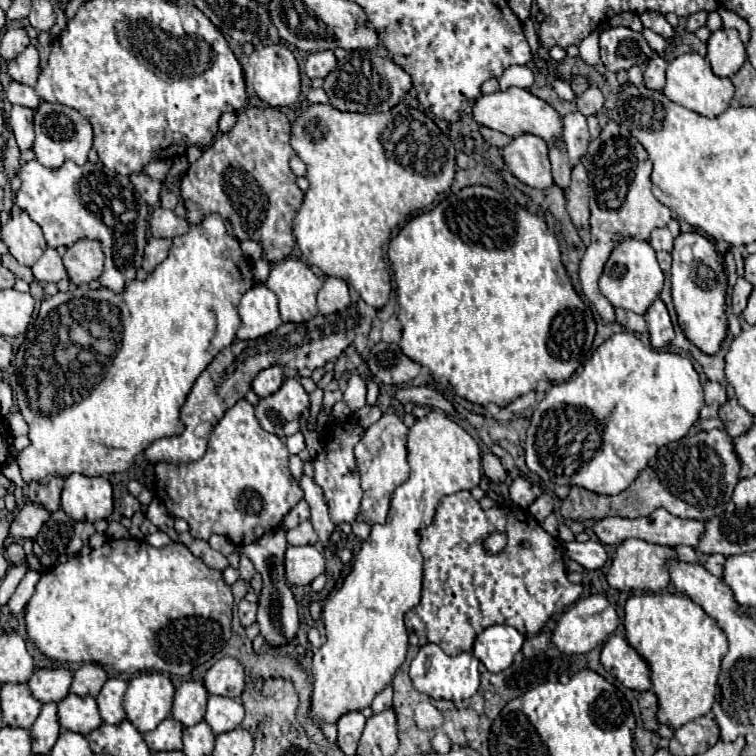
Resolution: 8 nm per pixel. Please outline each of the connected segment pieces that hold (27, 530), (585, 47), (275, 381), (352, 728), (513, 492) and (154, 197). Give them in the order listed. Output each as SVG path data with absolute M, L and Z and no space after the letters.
M24 502L18 506L16 516L12 520L10 526L10 538L4 540L4 546L12 544L14 540L20 538L36 538L36 534L40 532L42 524L48 520L50 512L46 512L46 508L42 508L42 504L34 504L34 502Z
M594 28L594 30L580 42L580 46L578 46L580 58L582 58L586 64L590 64L590 66L594 66L594 64L600 62L600 54L598 54L598 36L600 36L600 30Z
M274 364L274 366L258 372L258 376L256 376L254 382L252 382L252 390L254 390L260 398L270 396L270 394L274 394L274 392L280 388L282 376L284 376L282 368L280 368L278 364Z
M346 712L338 718L338 746L346 754L356 754L364 722L366 718L362 712Z
M518 476L518 478L510 484L510 500L512 500L516 506L520 506L520 508L528 508L541 494L541 488L538 485L532 484L524 476Z
M134 172L130 174L130 182L136 186L136 190L142 194L142 198L148 202L148 206L156 206L158 198L160 198L160 190L162 190L162 182L150 178L150 176L142 176L142 172Z

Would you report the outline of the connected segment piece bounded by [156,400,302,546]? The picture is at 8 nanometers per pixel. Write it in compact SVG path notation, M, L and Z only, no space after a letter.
M240 400L230 410L226 410L224 418L216 424L208 440L208 450L198 462L156 464L156 476L158 476L156 492L172 516L184 518L190 524L190 534L194 538L208 540L210 534L222 534L230 538L236 546L250 544L262 538L272 528L276 528L282 522L284 514L288 514L288 510L302 500L302 490L294 482L294 476L290 474L288 458L290 452L286 444L258 424L254 416L254 406L250 402Z

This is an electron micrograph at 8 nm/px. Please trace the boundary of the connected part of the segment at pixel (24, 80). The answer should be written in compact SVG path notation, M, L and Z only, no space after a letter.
M28 46L24 52L20 52L14 60L8 62L6 72L12 80L16 80L20 84L26 84L26 86L34 86L36 78L40 74L38 50L34 46Z

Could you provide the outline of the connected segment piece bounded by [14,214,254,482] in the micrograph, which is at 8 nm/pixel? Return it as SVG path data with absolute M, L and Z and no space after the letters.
M206 214L200 224L190 224L190 230L184 236L176 236L174 244L168 252L168 258L154 268L152 274L148 274L146 280L132 280L126 284L124 292L116 294L110 292L108 288L98 288L98 290L88 290L84 284L68 290L68 292L58 292L56 296L48 298L42 302L34 330L26 334L26 340L20 344L18 354L14 358L14 394L16 402L20 408L20 414L24 416L26 424L30 426L28 438L30 446L24 448L18 454L18 466L22 472L24 482L48 482L52 476L68 476L68 474L84 474L84 476L102 476L102 474L116 474L116 472L126 472L138 454L142 454L156 438L162 436L176 436L182 432L184 424L180 420L180 408L186 402L188 392L192 390L192 384L196 378L202 374L202 370L214 360L214 356L230 346L236 338L238 330L238 300L244 296L246 290L254 286L254 276L252 268L242 256L240 242L232 238L226 232L226 226L218 214Z

